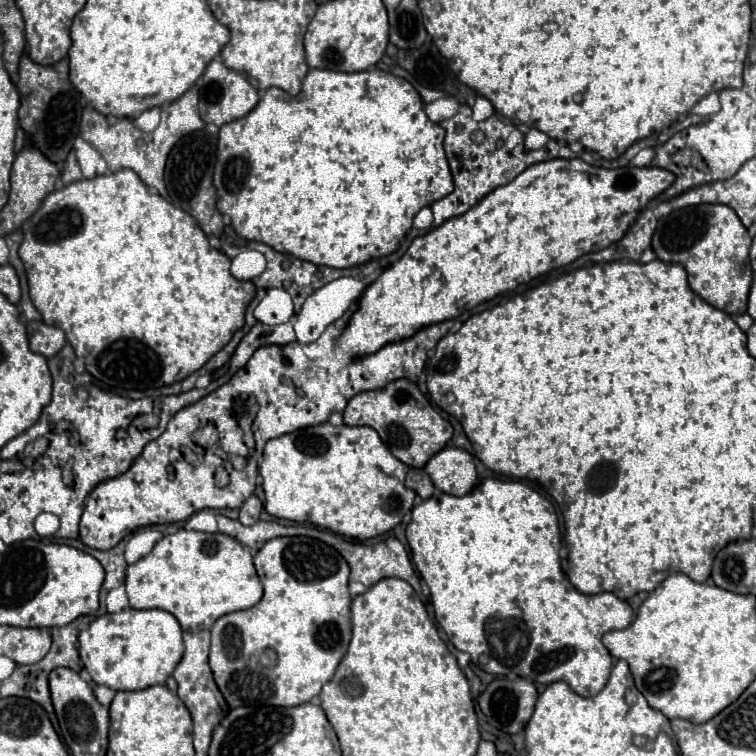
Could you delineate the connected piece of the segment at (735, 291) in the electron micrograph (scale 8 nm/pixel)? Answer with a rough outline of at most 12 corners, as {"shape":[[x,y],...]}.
{"shape":[[725,204],[659,220],[657,258],[693,292],[747,312],[751,236]]}

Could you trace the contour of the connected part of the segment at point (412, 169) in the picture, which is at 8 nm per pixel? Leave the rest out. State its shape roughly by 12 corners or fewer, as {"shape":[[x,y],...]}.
{"shape":[[311,68],[221,126],[235,232],[329,268],[453,192],[407,80]]}

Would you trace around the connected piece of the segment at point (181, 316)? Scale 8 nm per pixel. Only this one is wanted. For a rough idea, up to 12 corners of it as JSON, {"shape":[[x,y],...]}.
{"shape":[[131,170],[51,192],[19,258],[111,388],[245,324],[195,218]]}

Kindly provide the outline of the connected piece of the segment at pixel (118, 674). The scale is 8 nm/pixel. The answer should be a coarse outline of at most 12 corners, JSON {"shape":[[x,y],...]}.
{"shape":[[125,608],[79,632],[95,684],[165,684],[185,650],[165,610]]}

